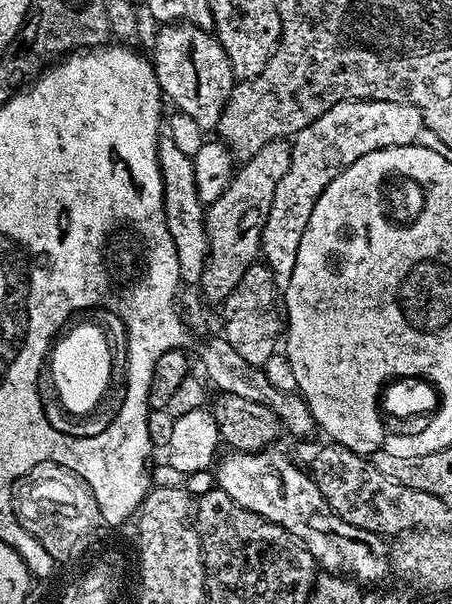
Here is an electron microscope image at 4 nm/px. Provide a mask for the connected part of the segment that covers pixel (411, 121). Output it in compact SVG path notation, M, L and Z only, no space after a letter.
M344 101L335 103L331 111L319 115L315 123L303 127L291 138L291 163L287 167L287 175L279 179L279 187L275 187L275 199L271 199L271 211L267 211L267 219L261 228L260 256L263 264L273 273L274 286L284 287L291 279L291 271L295 271L295 255L299 255L299 243L303 239L303 231L307 231L307 223L311 223L311 211L315 211L315 203L319 195L330 185L355 159L363 159L376 149L386 149L396 145L411 145L420 138L423 122L417 106L407 103L391 103L390 101Z

